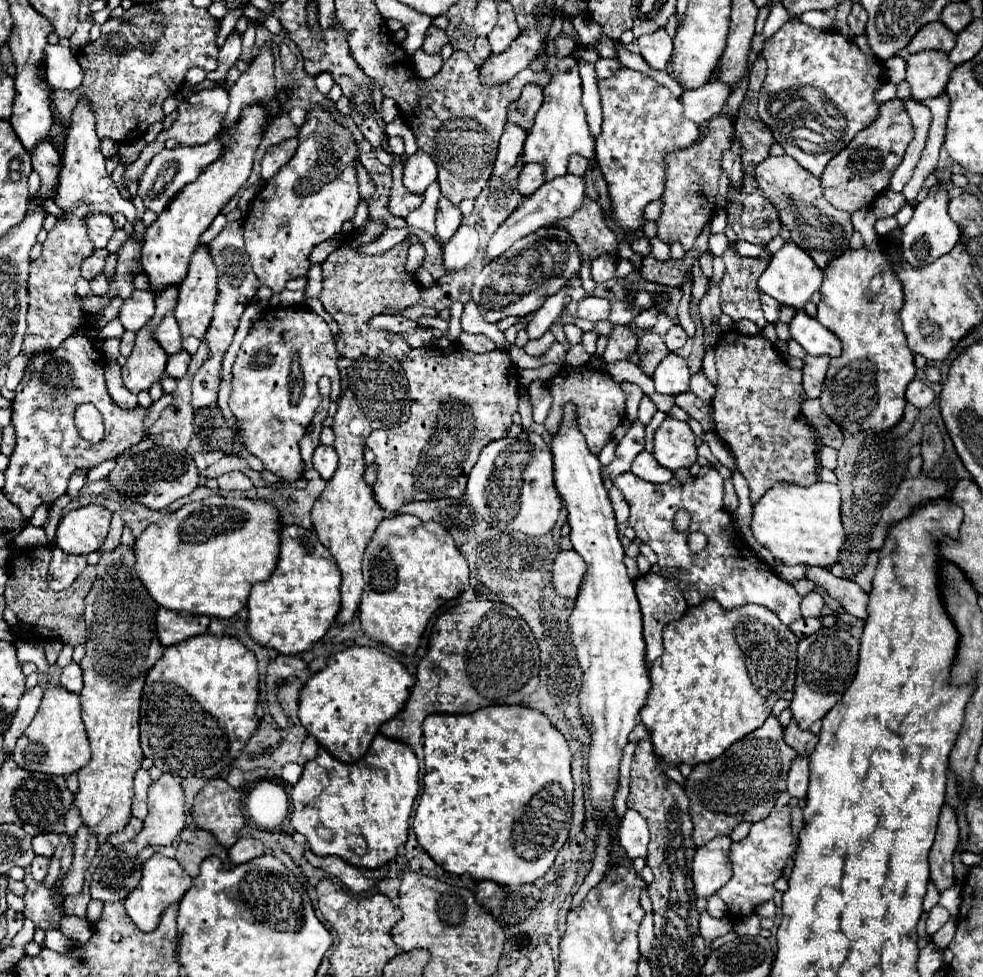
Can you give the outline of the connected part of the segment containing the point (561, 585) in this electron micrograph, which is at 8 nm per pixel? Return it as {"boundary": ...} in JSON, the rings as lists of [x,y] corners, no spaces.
{"boundary":[[[561,551],[553,561],[553,591],[559,597],[577,597],[585,573],[585,561],[575,551]]]}

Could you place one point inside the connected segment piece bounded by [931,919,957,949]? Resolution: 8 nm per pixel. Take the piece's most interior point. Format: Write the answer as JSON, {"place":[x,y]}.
{"place":[943,937]}

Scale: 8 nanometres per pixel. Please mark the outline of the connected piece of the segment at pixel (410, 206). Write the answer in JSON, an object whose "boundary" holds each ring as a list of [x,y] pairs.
{"boundary":[[[395,163],[393,165],[393,187],[391,187],[391,197],[389,197],[389,213],[397,215],[397,217],[407,217],[413,209],[417,209],[423,203],[423,195],[415,195],[411,191],[405,189],[405,185],[401,183],[401,173],[403,173],[403,165]]]}

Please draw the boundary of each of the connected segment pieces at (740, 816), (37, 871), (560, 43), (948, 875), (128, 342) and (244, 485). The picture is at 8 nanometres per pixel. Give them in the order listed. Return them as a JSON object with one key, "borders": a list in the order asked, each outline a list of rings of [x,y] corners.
{"borders":[[[[767,717],[767,721],[759,729],[755,729],[747,737],[733,743],[721,757],[709,761],[709,763],[695,765],[691,771],[691,777],[685,781],[685,793],[691,799],[689,813],[693,819],[693,843],[695,843],[695,847],[705,845],[713,837],[729,835],[741,821],[755,823],[755,821],[765,819],[773,811],[773,805],[775,805],[779,793],[785,791],[787,771],[789,771],[795,755],[797,753],[783,741],[783,727],[779,725],[779,721],[775,717]]],[[[35,857],[31,865],[31,875],[35,881],[43,881],[49,869],[49,857]]],[[[563,33],[555,39],[555,47],[557,47],[557,57],[567,57],[576,47],[576,42],[572,37],[565,37]]],[[[943,803],[939,813],[939,825],[937,825],[937,837],[929,853],[929,865],[931,865],[931,879],[937,885],[939,891],[947,889],[951,883],[955,883],[953,877],[953,851],[957,847],[959,839],[959,827],[955,819],[955,811]]],[[[125,331],[123,337],[121,337],[121,355],[129,357],[131,351],[133,351],[133,345],[135,345],[135,333],[133,331]]],[[[241,471],[225,473],[225,475],[217,477],[217,481],[219,481],[221,489],[237,489],[237,491],[249,491],[249,489],[253,489],[251,479],[245,473],[241,473]]]]}

